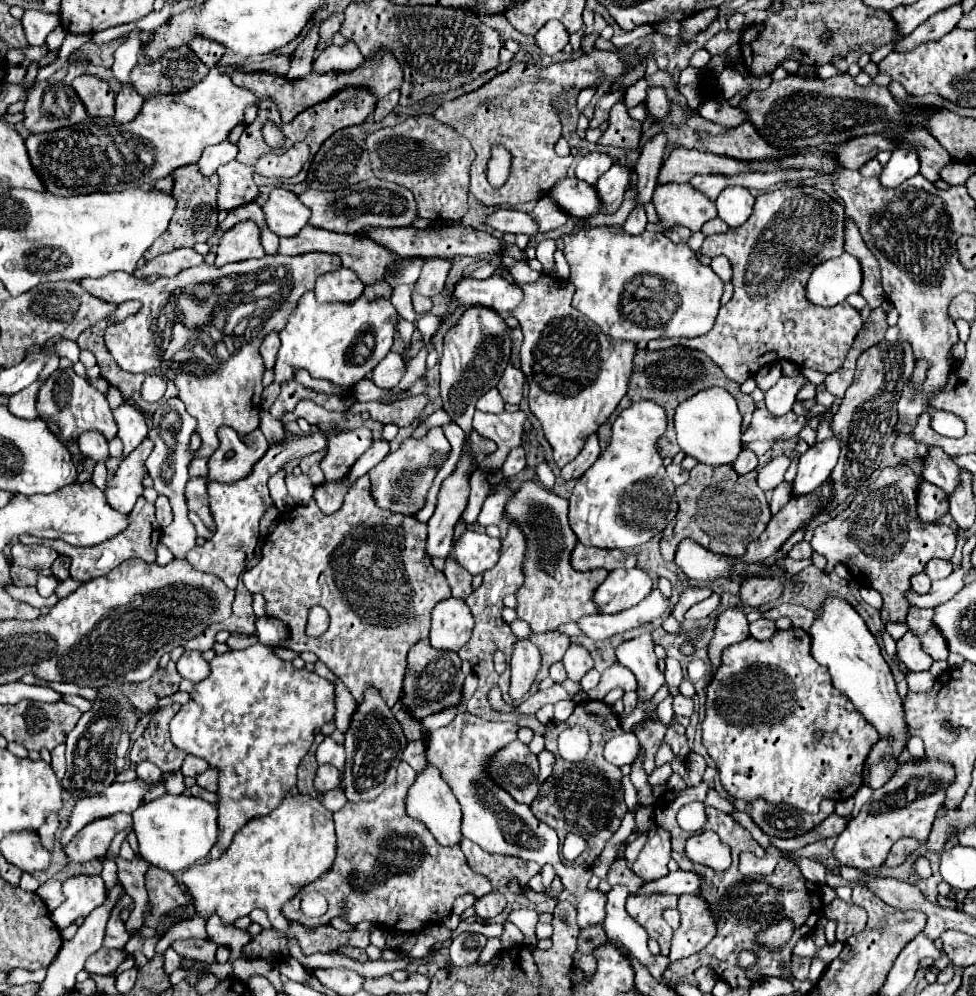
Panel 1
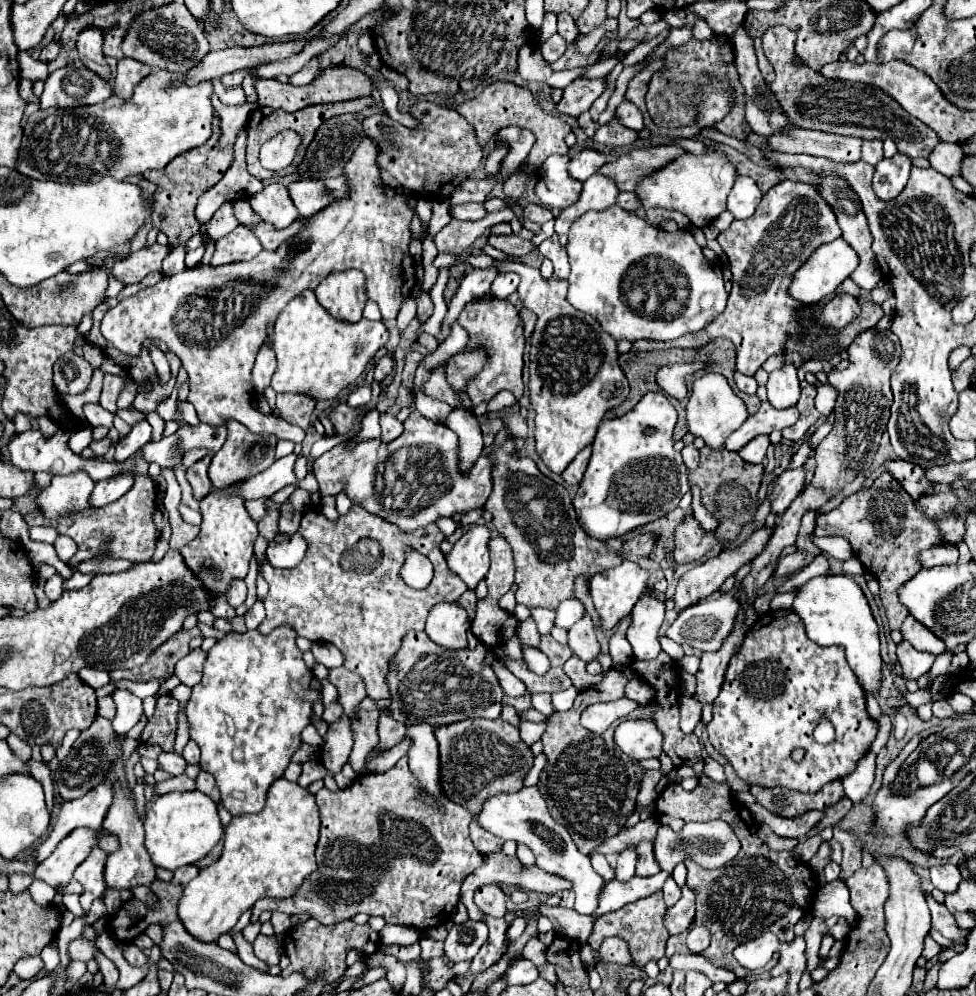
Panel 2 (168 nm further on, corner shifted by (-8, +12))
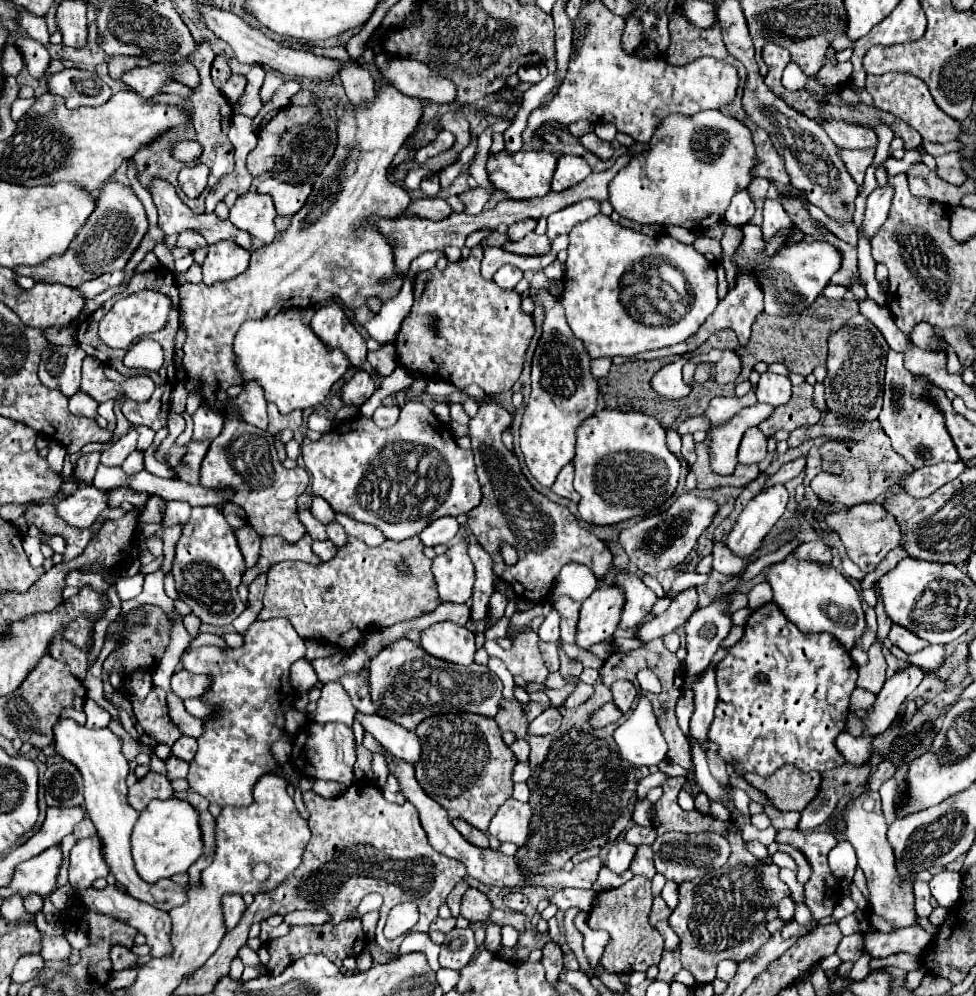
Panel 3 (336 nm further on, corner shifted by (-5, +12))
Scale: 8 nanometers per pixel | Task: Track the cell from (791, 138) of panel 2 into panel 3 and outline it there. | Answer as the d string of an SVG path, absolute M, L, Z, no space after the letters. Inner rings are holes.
M838 149L848 173L852 175L852 179L862 185L864 181L864 171L866 167L872 163L874 151L872 149L860 149L860 151L850 151L850 149Z

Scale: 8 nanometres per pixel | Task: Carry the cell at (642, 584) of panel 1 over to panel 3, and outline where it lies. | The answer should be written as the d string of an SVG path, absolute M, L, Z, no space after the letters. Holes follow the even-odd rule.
M604 585L596 589L580 609L576 645L592 647L594 643L612 637L620 623L624 609L624 591L618 585Z

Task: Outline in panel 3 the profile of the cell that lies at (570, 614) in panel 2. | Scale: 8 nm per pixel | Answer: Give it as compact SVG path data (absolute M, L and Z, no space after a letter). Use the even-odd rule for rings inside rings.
M552 609L552 613L544 619L544 623L540 625L538 629L538 635L542 641L552 641L556 643L558 639L558 633L560 633L560 615L556 609Z

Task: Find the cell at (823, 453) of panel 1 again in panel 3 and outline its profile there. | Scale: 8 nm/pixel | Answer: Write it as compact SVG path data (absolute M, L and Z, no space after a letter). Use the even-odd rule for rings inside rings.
M784 485L768 487L758 493L740 513L726 539L726 547L730 547L736 555L750 557L760 547L760 541L772 529L772 525L784 515L788 499L790 493Z

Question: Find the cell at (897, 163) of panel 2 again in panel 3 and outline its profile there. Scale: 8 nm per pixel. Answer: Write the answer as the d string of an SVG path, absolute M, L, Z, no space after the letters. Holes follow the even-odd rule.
M876 187L866 199L864 215L864 233L872 237L886 221L892 203L892 187Z

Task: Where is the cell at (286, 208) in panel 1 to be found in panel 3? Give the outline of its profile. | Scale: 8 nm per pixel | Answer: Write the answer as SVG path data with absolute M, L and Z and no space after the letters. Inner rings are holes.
M248 191L238 197L234 207L230 209L230 221L252 233L252 237L264 241L266 245L272 243L276 235L276 207L272 203L270 195L260 195L256 191Z

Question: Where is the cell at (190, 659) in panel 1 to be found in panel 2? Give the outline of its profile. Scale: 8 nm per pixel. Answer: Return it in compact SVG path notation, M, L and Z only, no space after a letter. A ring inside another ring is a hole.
M193 649L189 655L185 655L183 659L179 659L179 663L175 665L175 677L187 685L187 687L195 687L201 681L201 673L203 673L203 657L205 653L201 649Z

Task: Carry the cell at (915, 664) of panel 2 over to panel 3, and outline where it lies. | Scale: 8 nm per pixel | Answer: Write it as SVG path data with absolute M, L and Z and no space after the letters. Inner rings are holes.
M906 665L898 669L878 693L874 709L864 715L866 733L864 735L880 735L884 733L890 723L896 719L898 709L908 699L908 695L916 689L916 685L924 679L924 669L918 665Z

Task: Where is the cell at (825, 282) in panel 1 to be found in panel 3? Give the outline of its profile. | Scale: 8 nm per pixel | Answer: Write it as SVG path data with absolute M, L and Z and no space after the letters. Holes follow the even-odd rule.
M746 223L742 229L744 239L734 255L734 265L736 267L750 265L754 269L764 289L764 311L768 315L792 315L812 305L816 297L824 291L824 287L830 283L830 277L840 269L842 253L826 241L810 241L806 235L800 243L786 245L774 257L766 257L760 227Z

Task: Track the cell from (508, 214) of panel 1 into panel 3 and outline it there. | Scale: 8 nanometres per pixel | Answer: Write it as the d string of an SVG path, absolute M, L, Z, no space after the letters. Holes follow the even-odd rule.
M424 197L424 199L418 199L418 201L412 201L406 215L420 215L420 217L428 217L428 219L434 219L434 221L440 221L444 217L448 217L452 213L452 207L440 199L440 197Z

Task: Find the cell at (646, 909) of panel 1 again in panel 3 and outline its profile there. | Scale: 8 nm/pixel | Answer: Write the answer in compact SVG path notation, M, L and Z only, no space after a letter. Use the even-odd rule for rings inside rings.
M632 877L622 887L606 891L602 895L602 903L590 913L590 929L604 929L610 933L610 943L602 955L602 965L610 973L648 971L650 965L658 965L662 959L664 937L648 923L648 913L654 899L650 887L652 881L648 877Z

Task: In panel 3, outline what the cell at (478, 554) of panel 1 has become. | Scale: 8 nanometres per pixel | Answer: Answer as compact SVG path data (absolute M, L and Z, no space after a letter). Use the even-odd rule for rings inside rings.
M468 539L452 545L444 555L438 555L432 563L432 573L438 581L442 601L466 603L472 597L476 581L476 571L468 555Z

